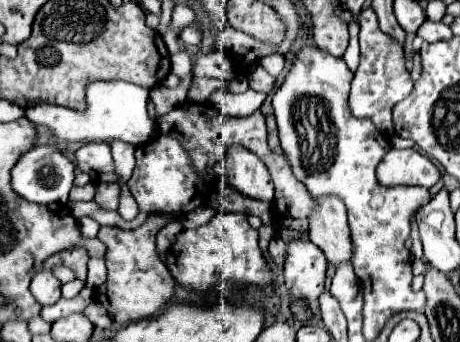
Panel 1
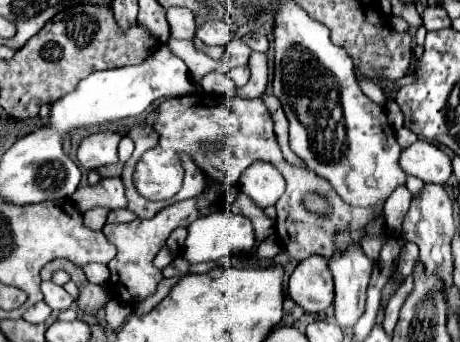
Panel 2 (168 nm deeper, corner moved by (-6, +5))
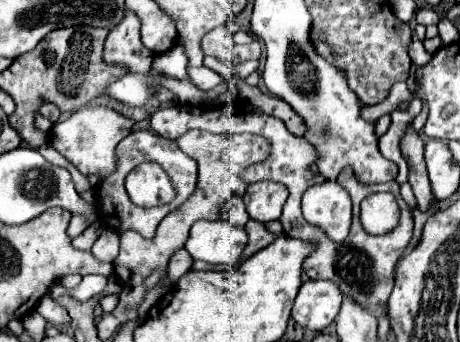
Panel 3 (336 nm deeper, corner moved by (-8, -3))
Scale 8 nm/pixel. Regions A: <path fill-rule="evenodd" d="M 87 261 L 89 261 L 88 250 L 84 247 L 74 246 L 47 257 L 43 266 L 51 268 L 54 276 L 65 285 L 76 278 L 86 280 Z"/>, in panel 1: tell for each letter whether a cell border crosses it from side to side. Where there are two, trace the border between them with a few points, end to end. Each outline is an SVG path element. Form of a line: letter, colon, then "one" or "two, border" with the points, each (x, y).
A: two, border (51, 268), (59, 263), (64, 264), (76, 277)

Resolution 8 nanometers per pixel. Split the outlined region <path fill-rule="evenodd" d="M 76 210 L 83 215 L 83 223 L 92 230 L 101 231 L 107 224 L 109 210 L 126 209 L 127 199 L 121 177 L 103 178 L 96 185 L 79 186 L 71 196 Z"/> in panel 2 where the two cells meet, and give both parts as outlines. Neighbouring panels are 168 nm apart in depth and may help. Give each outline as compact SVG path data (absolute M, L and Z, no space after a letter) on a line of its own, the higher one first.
M121 177L103 178L96 185L79 186L71 196L82 215L96 207L109 210L126 209L127 199Z
M96 207L85 212L83 215L83 223L92 230L101 231L102 227L107 224L109 211L106 208Z

